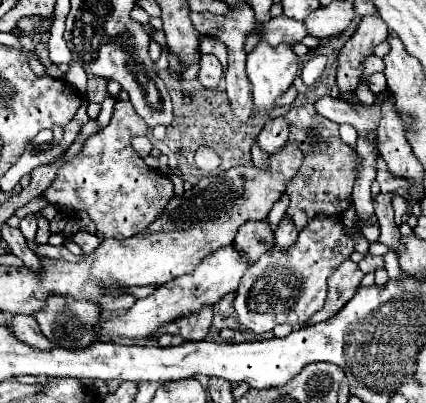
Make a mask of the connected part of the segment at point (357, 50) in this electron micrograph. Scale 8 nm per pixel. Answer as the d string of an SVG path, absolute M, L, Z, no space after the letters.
M363 17L357 33L345 43L339 53L337 87L343 101L353 103L355 91L363 75L363 61L373 55L373 49L389 37L389 27L379 17Z

